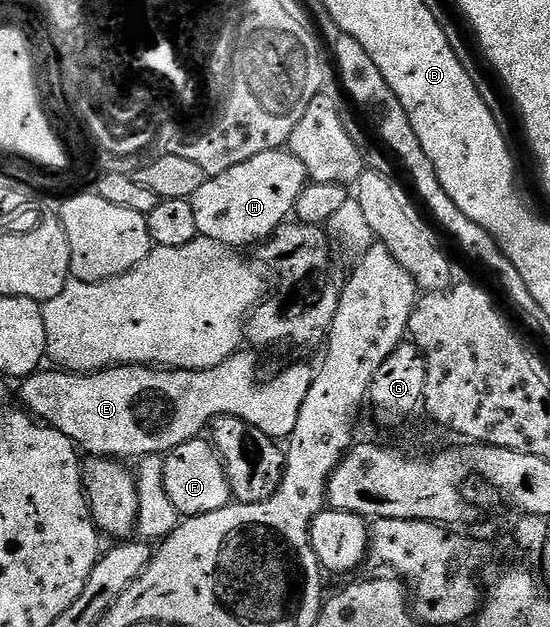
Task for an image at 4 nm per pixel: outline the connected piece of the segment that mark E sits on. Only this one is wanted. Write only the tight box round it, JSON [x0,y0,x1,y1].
[19,352,313,460]

